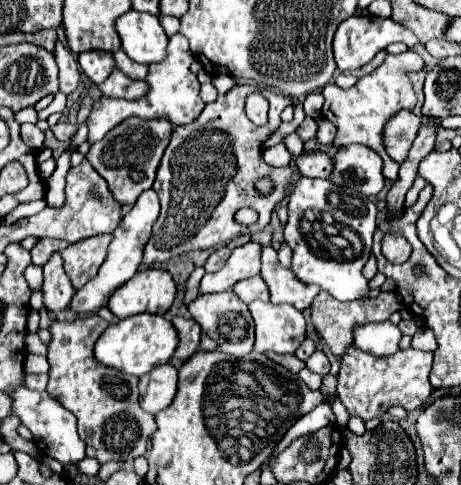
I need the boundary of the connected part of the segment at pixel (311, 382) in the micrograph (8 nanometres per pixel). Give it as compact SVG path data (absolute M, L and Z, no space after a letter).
M303 368L303 370L299 372L299 376L301 376L301 380L303 380L311 390L319 390L319 388L321 388L321 376L319 376L319 374L313 374L311 370Z

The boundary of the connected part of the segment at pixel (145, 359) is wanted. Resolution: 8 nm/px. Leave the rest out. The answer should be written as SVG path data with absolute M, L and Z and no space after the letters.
M135 314L107 326L95 344L95 358L103 366L121 370L131 376L143 376L155 366L167 364L177 348L177 330L169 320L155 314Z

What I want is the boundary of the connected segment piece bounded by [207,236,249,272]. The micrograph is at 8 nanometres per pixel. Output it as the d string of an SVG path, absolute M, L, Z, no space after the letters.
M239 236L239 238L233 240L231 244L227 244L227 246L219 248L219 250L215 250L215 252L207 258L207 272L217 272L219 268L223 268L223 264L225 264L227 258L231 256L231 252L233 252L237 246L243 246L247 240L249 240L247 236Z

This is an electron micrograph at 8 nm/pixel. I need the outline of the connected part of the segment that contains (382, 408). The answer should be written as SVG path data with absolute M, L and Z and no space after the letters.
M347 348L341 358L339 370L339 400L347 408L349 416L359 416L363 422L383 416L391 406L403 406L407 412L421 408L433 392L429 382L433 352L421 352L415 348L399 350L391 358L375 358L359 348Z

